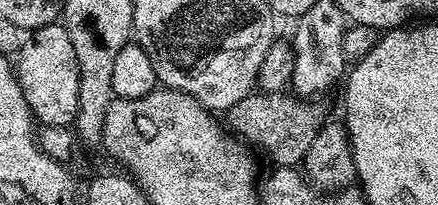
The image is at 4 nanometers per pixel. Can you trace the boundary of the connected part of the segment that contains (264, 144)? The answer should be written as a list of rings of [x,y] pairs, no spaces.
[[[285,91],[253,92],[227,109],[224,120],[235,135],[253,147],[258,146],[273,161],[273,165],[295,167],[305,159],[312,139],[325,123],[324,112],[316,104]]]

